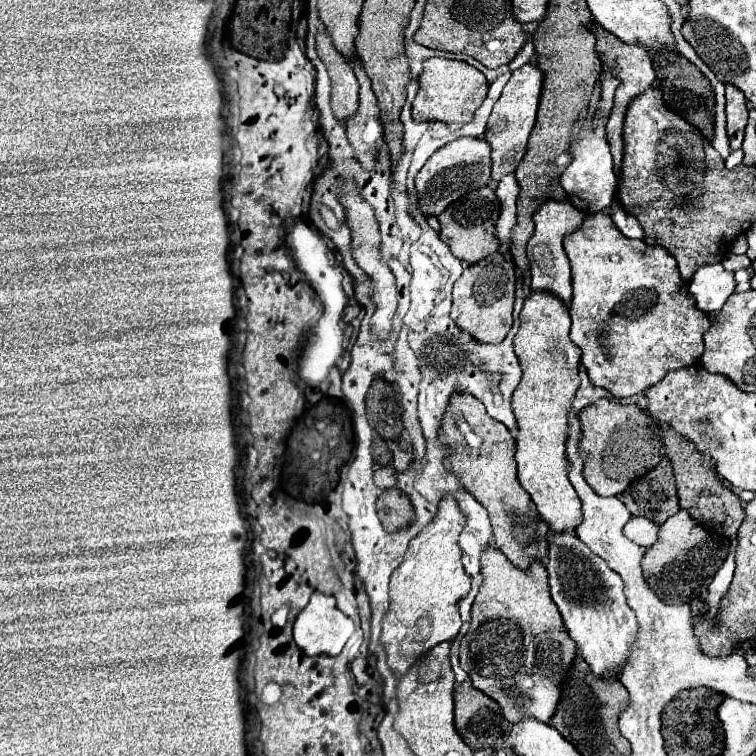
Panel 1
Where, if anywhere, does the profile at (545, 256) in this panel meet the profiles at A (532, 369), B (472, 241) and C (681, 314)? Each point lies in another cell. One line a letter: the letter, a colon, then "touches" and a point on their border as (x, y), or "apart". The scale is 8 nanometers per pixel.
A: touches (553, 294)
B: apart
C: touches (569, 259)

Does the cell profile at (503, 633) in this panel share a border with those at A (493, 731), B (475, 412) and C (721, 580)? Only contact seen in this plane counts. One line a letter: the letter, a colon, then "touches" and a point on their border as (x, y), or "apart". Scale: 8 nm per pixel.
A: touches (489, 698)
B: touches (513, 563)
C: apart

